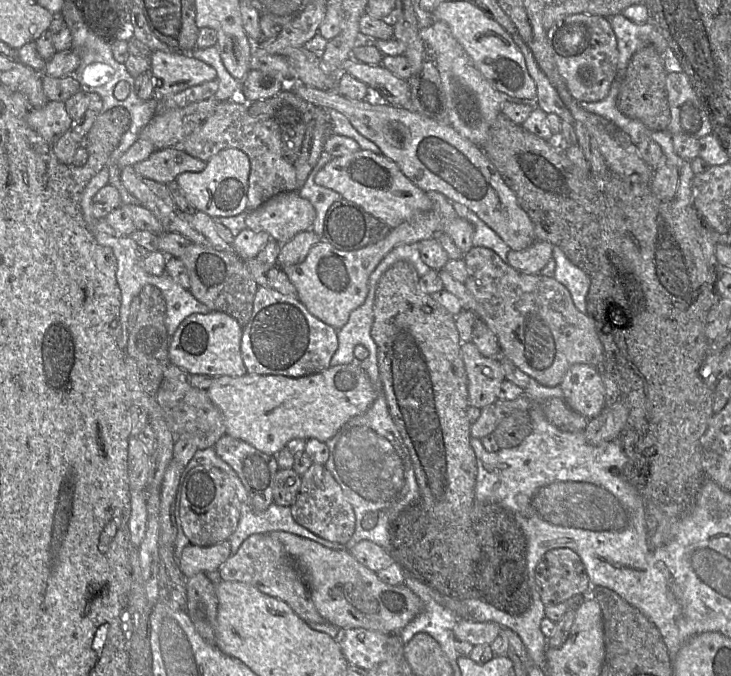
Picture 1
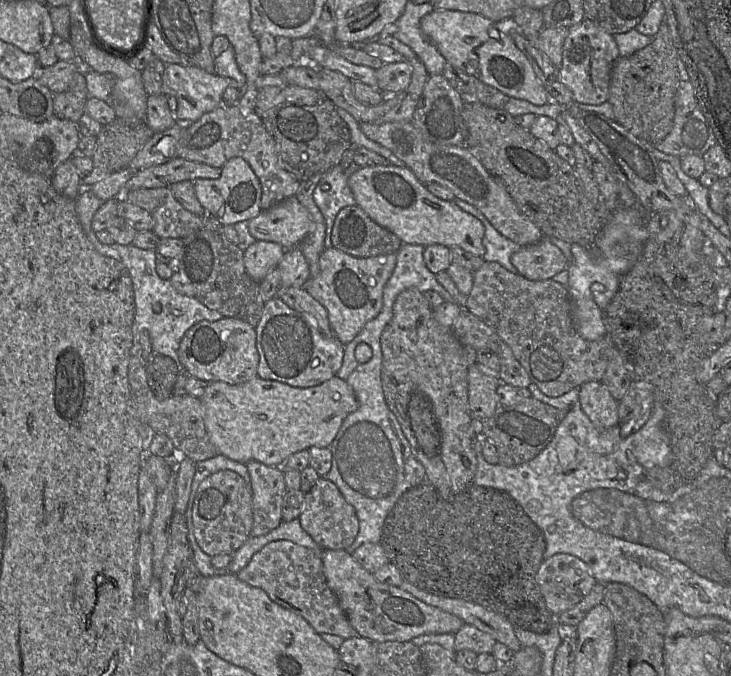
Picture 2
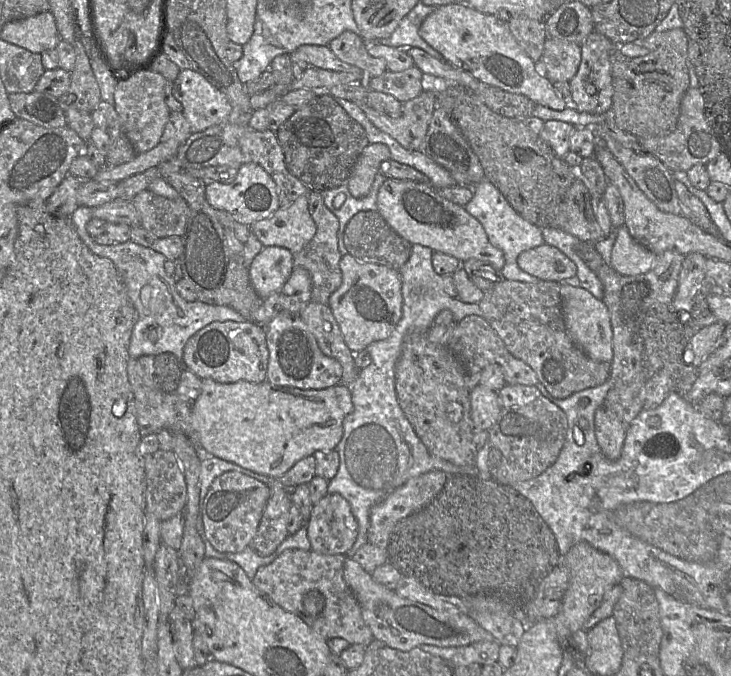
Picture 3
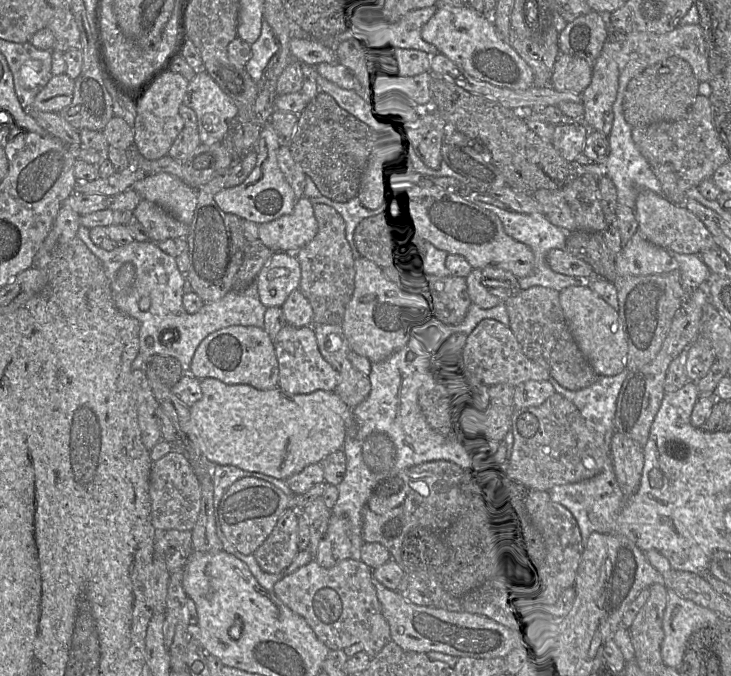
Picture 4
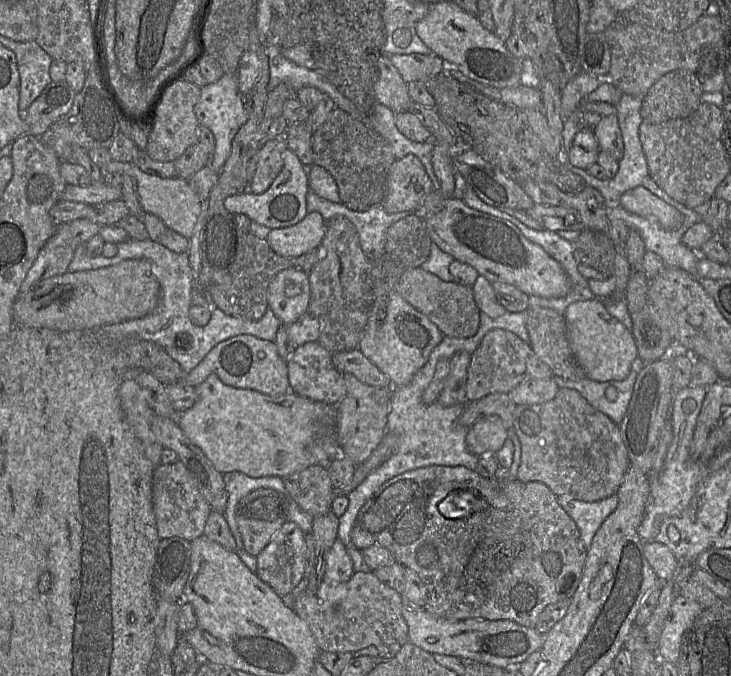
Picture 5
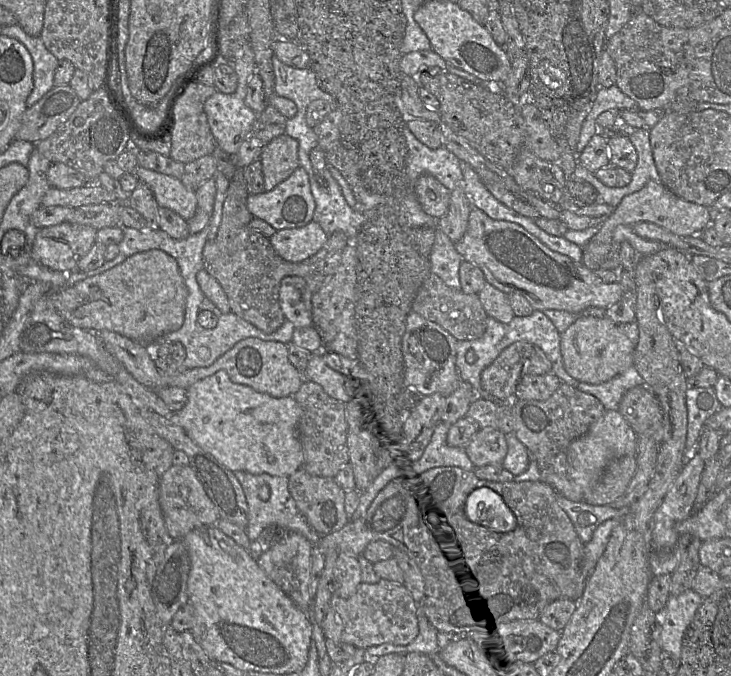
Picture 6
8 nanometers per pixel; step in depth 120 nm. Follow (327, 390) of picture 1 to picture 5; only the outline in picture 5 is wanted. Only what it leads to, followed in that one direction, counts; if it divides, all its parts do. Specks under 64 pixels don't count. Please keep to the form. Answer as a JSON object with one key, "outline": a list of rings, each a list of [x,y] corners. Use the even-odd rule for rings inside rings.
{"outline":[[[215,374],[208,376],[195,388],[197,400],[192,407],[180,413],[178,424],[185,436],[202,450],[214,468],[222,474],[242,472],[254,478],[285,478],[314,465],[327,468],[340,455],[337,442],[338,405],[311,400],[293,392],[268,396],[251,389],[227,386]]]}

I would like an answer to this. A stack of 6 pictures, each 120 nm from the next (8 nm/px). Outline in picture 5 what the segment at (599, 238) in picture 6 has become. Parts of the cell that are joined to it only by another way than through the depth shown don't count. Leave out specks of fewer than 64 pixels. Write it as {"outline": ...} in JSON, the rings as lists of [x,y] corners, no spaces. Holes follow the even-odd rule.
{"outline":[[[642,186],[626,191],[621,205],[633,214],[654,218],[666,230],[677,229],[683,224],[683,216],[675,207]]]}

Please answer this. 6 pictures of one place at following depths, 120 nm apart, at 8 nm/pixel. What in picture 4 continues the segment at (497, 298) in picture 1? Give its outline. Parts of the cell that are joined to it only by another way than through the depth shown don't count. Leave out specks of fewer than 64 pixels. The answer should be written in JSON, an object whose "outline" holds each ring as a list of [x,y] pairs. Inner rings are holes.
{"outline":[[[534,286],[520,290],[501,302],[507,310],[509,328],[519,342],[524,355],[536,363],[544,363],[551,378],[569,390],[579,390],[593,384],[599,375],[581,353],[574,341],[559,302],[559,292]]]}

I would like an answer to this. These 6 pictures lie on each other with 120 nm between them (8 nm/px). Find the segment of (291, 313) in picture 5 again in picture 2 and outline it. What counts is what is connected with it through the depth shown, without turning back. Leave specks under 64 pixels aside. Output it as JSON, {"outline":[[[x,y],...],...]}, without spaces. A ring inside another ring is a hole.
{"outline":[[[255,241],[243,252],[243,261],[248,276],[260,283],[275,269],[286,249],[274,242]]]}

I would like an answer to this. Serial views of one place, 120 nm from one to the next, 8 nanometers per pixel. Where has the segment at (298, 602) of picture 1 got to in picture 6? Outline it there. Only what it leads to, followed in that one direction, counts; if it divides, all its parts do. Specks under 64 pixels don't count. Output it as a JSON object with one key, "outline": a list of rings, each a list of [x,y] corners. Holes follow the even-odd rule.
{"outline":[[[384,579],[374,584],[361,582],[349,598],[332,596],[321,629],[326,639],[356,648],[368,649],[381,644],[406,646],[419,634],[418,608],[419,605],[404,585]]]}

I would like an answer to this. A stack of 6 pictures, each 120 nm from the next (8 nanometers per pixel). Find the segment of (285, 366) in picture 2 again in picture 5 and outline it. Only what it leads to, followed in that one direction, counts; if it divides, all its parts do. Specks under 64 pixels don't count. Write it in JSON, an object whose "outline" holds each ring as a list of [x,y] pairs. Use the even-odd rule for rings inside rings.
{"outline":[[[318,341],[296,347],[293,356],[286,361],[291,392],[311,400],[338,405],[346,395],[346,382],[333,366],[331,355]]]}

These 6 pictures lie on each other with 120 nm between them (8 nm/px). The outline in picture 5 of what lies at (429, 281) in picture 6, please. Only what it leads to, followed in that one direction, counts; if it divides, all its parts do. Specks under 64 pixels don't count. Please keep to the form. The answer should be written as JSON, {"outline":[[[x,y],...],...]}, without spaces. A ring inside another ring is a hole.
{"outline":[[[419,266],[403,270],[396,284],[396,292],[433,322],[444,336],[469,338],[479,330],[481,311],[476,305],[471,287],[454,281],[445,282]]]}

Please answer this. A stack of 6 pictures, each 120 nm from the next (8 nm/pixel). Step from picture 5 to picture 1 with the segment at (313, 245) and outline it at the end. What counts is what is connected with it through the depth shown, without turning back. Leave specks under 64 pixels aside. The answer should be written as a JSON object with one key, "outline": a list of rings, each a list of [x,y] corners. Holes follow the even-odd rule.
{"outline":[[[296,192],[283,193],[274,196],[263,205],[253,211],[247,211],[245,216],[246,229],[253,232],[263,232],[270,237],[270,241],[284,244],[295,237],[297,234],[310,230],[315,220],[315,210],[305,199],[301,198]]]}

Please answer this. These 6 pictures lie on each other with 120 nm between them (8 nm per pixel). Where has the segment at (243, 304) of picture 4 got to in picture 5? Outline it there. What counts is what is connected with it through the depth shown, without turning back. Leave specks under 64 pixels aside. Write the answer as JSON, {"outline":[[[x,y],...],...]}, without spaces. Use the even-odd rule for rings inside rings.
{"outline":[[[130,239],[117,245],[118,253],[112,258],[103,255],[91,257],[87,253],[86,244],[79,245],[75,250],[72,262],[68,266],[68,271],[73,273],[95,270],[116,265],[127,259],[148,259],[152,263],[152,272],[160,284],[160,299],[156,309],[145,317],[104,325],[96,329],[95,332],[99,336],[99,340],[103,342],[122,342],[124,340],[153,342],[177,361],[185,374],[193,370],[217,344],[229,338],[248,334],[275,343],[277,331],[283,323],[269,307],[262,318],[256,321],[229,315],[218,307],[212,309],[211,319],[207,325],[198,326],[191,321],[189,309],[193,305],[192,291],[195,278],[187,252],[173,252],[160,242],[151,239],[144,241]]]}

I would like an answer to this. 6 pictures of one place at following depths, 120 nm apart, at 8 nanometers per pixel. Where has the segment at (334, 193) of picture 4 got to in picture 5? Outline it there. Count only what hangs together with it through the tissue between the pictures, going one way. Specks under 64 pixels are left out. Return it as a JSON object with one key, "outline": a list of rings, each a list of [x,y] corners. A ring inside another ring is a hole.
{"outline":[[[339,107],[312,134],[313,164],[325,168],[335,179],[340,202],[356,211],[382,204],[386,178],[396,160],[390,144],[372,127]]]}

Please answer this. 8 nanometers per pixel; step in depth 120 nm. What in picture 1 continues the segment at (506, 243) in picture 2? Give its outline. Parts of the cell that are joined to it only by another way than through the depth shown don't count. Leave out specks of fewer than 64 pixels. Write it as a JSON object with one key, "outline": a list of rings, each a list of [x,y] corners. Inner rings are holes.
{"outline":[[[452,203],[452,205],[457,216],[472,224],[474,228],[472,237],[473,246],[488,248],[506,262],[507,255],[511,249],[505,244],[505,242],[466,206],[459,203]]]}

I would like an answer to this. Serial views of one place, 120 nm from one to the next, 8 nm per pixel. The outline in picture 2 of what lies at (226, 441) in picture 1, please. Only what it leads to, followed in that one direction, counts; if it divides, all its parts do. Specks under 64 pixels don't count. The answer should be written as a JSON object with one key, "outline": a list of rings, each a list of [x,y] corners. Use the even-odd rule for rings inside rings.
{"outline":[[[258,461],[245,464],[250,475],[253,503],[251,536],[258,537],[276,529],[282,518],[282,504],[287,491],[284,472]]]}

